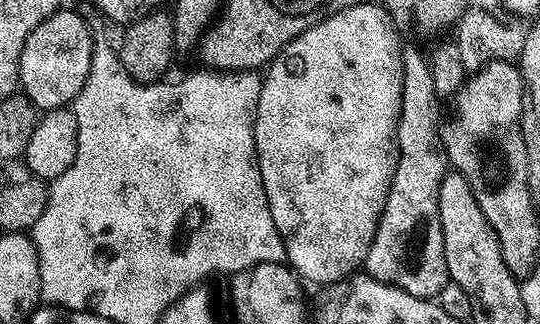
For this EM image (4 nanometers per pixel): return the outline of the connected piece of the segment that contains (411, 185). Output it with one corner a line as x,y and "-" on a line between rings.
402,51
401,113
397,119
397,165
389,197
363,268
379,282
428,300
450,283
439,222
439,186
450,167
441,141
442,101
431,79
426,53

